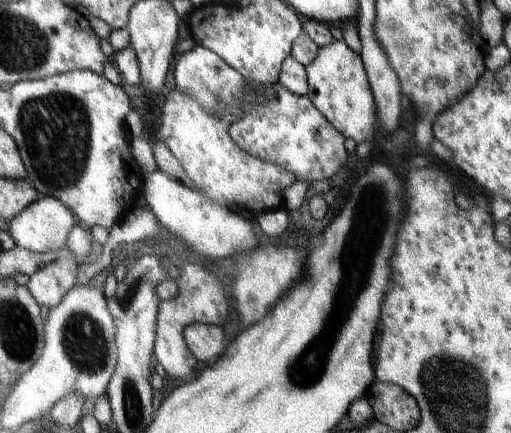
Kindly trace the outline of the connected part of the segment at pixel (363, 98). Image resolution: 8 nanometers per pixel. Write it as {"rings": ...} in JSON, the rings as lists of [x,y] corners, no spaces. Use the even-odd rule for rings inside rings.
{"rings":[[[333,40],[329,45],[318,49],[317,57],[306,67],[308,79],[308,92],[306,96],[313,105],[325,116],[333,127],[337,128],[344,137],[350,137],[355,143],[370,143],[375,145],[379,135],[376,123],[376,105],[367,79],[367,74],[360,55],[351,51],[344,40]]]}

